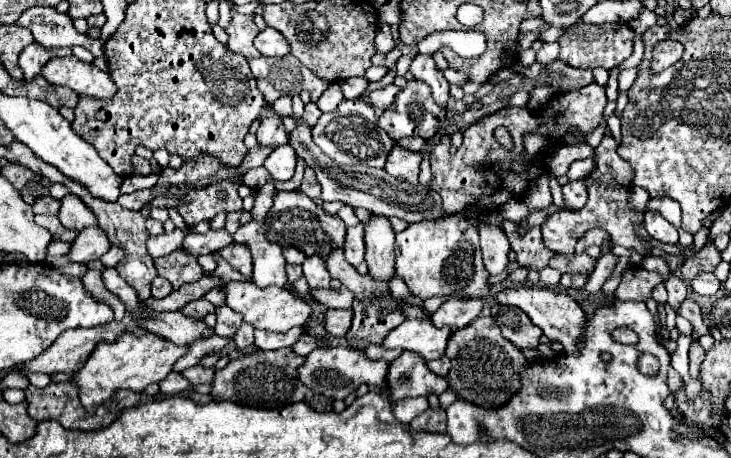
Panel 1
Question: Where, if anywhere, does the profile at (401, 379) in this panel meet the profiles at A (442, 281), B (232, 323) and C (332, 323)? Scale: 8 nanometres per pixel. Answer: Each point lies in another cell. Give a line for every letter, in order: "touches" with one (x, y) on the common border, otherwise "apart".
A: apart
B: apart
C: apart

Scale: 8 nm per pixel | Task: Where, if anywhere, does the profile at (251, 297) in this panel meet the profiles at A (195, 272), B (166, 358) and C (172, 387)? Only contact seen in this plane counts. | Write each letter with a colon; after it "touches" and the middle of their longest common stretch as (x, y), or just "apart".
A: apart
B: apart
C: apart

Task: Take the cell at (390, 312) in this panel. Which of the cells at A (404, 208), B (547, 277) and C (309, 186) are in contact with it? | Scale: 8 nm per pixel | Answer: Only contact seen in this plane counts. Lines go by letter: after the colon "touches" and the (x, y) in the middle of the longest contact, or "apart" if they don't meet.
A: apart
B: apart
C: apart

